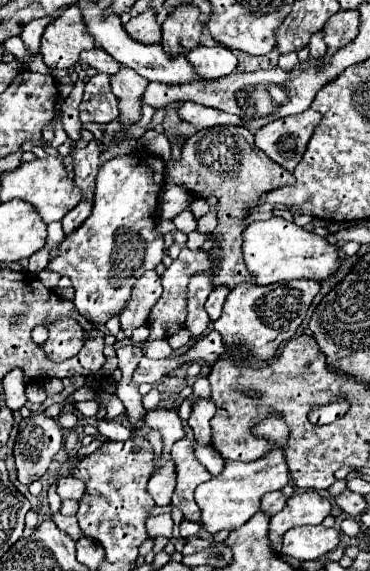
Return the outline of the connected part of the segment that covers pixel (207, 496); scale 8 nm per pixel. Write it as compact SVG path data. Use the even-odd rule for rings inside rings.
M269 415L253 431L257 433L257 437L265 437L273 441L274 448L269 455L253 463L227 461L221 475L201 483L195 489L195 501L201 509L201 525L211 535L219 533L221 529L231 531L241 527L259 511L260 500L266 493L281 490L289 482L289 469L283 455L283 447L287 441L287 425L283 423L283 419L279 419L277 415Z

